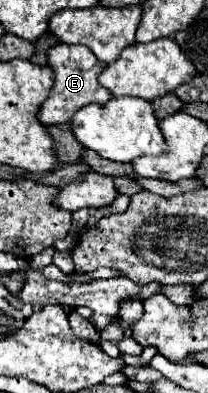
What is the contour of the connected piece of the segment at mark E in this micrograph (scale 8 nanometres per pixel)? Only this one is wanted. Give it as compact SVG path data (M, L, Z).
M57 44L47 50L47 64L53 70L53 88L49 92L49 98L41 104L41 110L37 112L41 124L51 126L51 124L69 122L79 108L93 104L93 102L105 104L109 98L113 98L109 90L97 82L97 76L105 66L95 58L95 54L89 48L81 44L79 46Z

